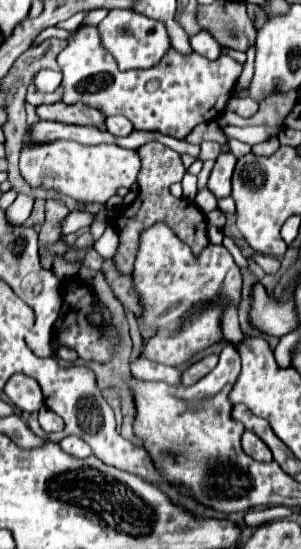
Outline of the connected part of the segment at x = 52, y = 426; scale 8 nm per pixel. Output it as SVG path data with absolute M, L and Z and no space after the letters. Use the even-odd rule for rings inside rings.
M40 408L40 412L38 412L38 420L40 420L40 426L42 426L42 430L44 432L60 432L60 430L64 430L64 422L60 420L60 416L56 416L56 414L52 414L48 408Z

